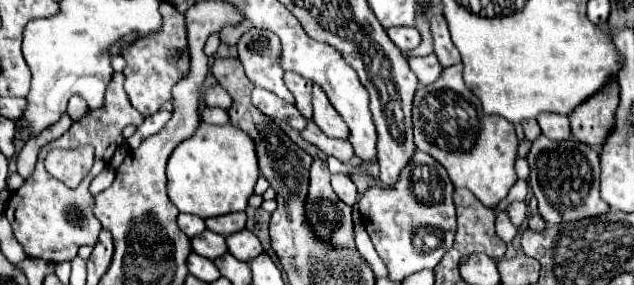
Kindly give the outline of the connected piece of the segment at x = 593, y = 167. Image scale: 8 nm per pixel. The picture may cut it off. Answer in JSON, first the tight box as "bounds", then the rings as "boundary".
{"bounds":[528,135,608,225],"boundary":[[[540,135],[528,153],[530,177],[528,183],[534,187],[538,199],[538,213],[544,217],[546,225],[556,225],[564,221],[580,221],[586,217],[604,215],[608,205],[600,199],[600,159],[598,147],[584,145],[580,141],[568,139],[562,143],[550,141]]]}

